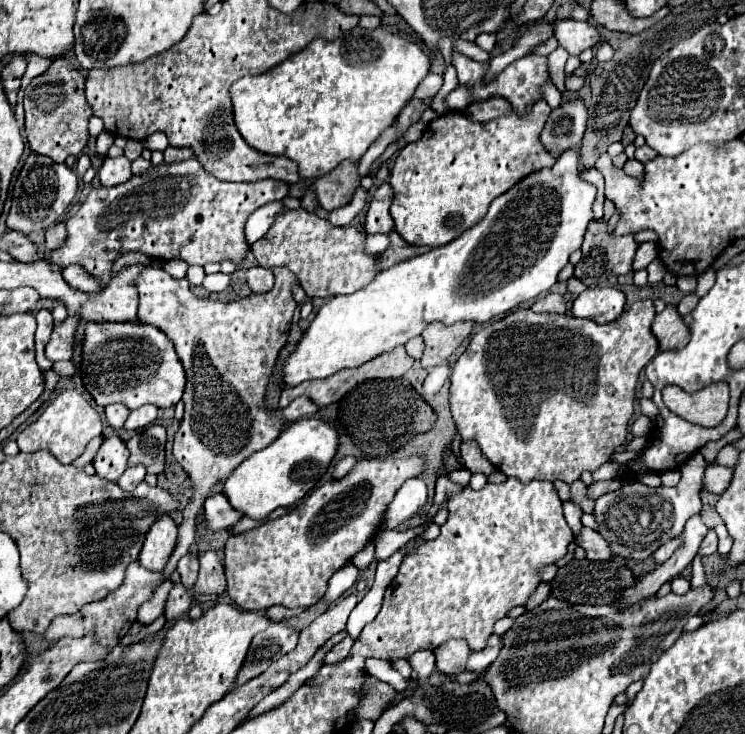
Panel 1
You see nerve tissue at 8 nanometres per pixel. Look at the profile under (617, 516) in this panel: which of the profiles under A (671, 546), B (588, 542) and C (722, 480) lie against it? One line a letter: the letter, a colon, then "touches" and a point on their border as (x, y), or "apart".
A: touches (663, 544)
B: touches (608, 543)
C: touches (704, 476)

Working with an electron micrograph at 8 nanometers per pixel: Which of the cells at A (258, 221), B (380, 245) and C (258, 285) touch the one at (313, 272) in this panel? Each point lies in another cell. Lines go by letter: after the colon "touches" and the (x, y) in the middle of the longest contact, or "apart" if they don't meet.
A: touches (269, 228)
B: touches (365, 250)
C: touches (264, 267)

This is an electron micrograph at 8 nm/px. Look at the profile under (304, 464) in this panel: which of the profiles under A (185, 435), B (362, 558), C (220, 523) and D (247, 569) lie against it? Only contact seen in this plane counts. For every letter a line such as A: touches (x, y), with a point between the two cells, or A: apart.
A: touches (254, 452)
B: apart
C: touches (232, 505)
D: touches (304, 497)

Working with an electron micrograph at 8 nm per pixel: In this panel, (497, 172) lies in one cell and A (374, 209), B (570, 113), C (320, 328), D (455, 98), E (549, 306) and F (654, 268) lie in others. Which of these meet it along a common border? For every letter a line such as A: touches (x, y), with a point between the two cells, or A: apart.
A: touches (391, 203)
B: touches (541, 139)
C: touches (490, 205)
D: touches (457, 111)
E: apart
F: apart

